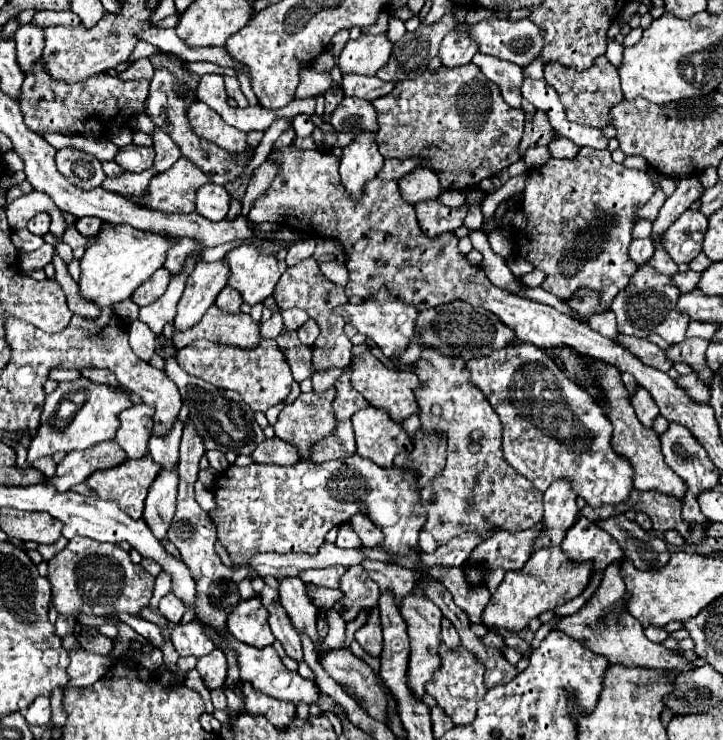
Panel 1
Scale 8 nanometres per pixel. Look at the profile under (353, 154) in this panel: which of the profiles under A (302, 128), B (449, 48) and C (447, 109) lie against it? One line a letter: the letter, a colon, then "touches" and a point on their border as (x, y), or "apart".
A: apart
B: apart
C: touches (377, 146)

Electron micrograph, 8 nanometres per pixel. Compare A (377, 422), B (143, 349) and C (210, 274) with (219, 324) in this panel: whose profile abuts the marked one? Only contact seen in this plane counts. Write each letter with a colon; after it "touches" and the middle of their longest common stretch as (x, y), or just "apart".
A: apart
B: apart
C: touches (197, 322)

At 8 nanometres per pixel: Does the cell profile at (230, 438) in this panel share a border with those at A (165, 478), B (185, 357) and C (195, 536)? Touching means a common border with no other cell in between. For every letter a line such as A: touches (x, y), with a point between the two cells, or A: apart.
A: apart
B: touches (213, 384)
C: touches (197, 432)

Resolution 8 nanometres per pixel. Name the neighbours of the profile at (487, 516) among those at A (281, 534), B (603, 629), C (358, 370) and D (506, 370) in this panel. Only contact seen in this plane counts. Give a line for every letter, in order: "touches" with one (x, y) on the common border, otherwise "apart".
A: touches (424, 508)
B: apart
C: touches (416, 389)
D: touches (502, 431)

